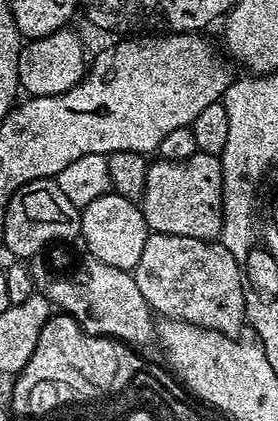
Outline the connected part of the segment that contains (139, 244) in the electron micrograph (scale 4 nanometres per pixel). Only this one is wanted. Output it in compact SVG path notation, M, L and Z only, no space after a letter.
M108 191L82 208L79 239L88 247L87 255L98 262L106 262L106 266L132 272L138 266L138 258L142 258L148 235L148 223L139 203L122 198L117 192Z

